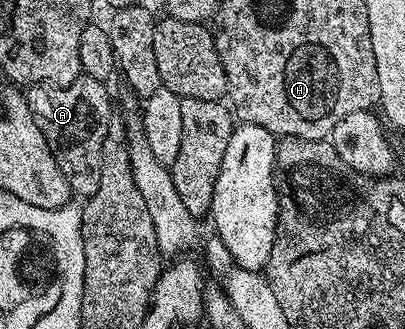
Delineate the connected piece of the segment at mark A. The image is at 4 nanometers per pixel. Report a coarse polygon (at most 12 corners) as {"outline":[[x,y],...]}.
{"outline":[[103,82],[31,85],[36,127],[85,199],[112,116]]}

